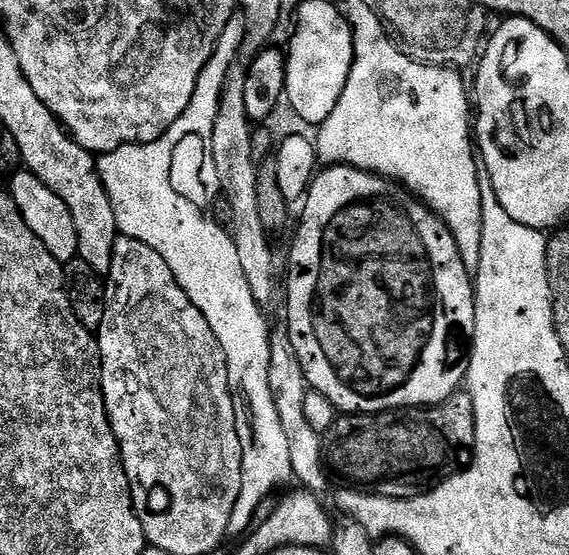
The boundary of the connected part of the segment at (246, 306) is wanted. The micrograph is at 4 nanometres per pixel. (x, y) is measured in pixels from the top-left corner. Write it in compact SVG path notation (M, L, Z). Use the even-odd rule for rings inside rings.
M234 17L223 28L213 49L211 60L203 68L199 76L199 84L195 88L195 96L191 104L171 124L171 128L163 137L154 142L140 146L121 146L115 152L103 154L97 158L97 175L105 185L107 196L111 200L111 208L115 212L118 235L134 238L143 244L150 245L159 252L167 262L175 280L186 290L187 296L206 317L211 331L215 332L219 344L227 360L227 372L230 378L230 392L235 404L235 420L239 440L243 448L243 484L239 492L239 500L235 500L235 508L231 513L229 534L244 535L250 529L255 508L267 500L285 481L293 478L291 468L291 451L287 449L287 436L283 432L283 424L279 424L279 412L275 408L275 396L271 394L269 373L271 372L271 344L269 336L271 325L265 319L266 311L255 300L251 288L247 284L247 276L239 264L239 252L235 252L233 235L225 230L209 215L213 201L221 194L219 172L215 172L215 156L213 155L212 137L215 136L215 116L219 112L221 93L229 75L229 69L237 61L237 54L244 38L244 27L238 17Z

